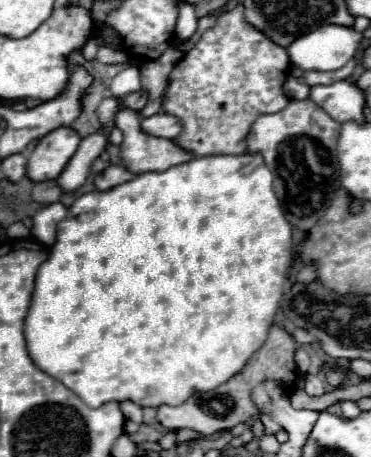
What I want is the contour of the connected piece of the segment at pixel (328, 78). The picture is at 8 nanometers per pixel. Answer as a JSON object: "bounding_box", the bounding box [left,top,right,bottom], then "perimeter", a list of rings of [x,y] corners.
{"bounding_box":[303,60,355,86],"perimeter":[[[349,60],[343,68],[339,70],[331,70],[331,72],[321,72],[321,70],[305,70],[303,72],[303,78],[309,86],[315,86],[315,84],[333,84],[333,82],[339,82],[339,80],[345,80],[351,76],[355,68],[355,60]]]}

